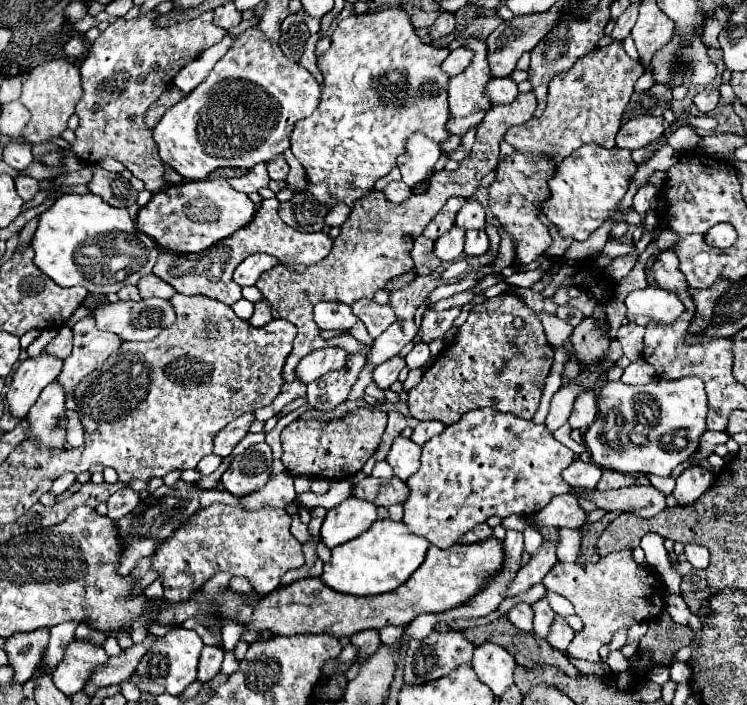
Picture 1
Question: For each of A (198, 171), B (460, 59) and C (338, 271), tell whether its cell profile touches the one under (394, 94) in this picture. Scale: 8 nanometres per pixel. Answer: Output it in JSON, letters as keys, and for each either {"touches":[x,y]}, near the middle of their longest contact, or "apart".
{"A":{"touches":[306,117]},"B":{"touches":[442,67]},"C":{"touches":[359,198]}}

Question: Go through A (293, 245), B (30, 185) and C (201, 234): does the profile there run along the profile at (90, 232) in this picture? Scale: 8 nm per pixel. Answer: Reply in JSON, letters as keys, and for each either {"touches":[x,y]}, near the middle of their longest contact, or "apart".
{"A":{"touches":[156,260]},"B":"apart","C":{"touches":[147,235]}}

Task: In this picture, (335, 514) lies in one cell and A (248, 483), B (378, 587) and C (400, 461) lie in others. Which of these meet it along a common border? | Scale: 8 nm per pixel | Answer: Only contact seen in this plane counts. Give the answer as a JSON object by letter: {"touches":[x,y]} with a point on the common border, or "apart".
{"A":"apart","B":{"touches":[355,536]},"C":"apart"}

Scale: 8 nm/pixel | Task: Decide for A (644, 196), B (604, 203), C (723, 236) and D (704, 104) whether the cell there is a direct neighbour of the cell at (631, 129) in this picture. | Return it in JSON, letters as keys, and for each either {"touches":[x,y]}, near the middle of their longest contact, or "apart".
{"A":"apart","B":{"touches":[623,148]},"C":"apart","D":"apart"}

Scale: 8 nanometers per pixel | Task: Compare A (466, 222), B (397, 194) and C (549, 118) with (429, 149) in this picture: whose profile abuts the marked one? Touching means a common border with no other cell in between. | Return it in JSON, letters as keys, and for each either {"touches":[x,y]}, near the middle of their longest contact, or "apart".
{"A":"apart","B":{"touches":[406,184]},"C":"apart"}

